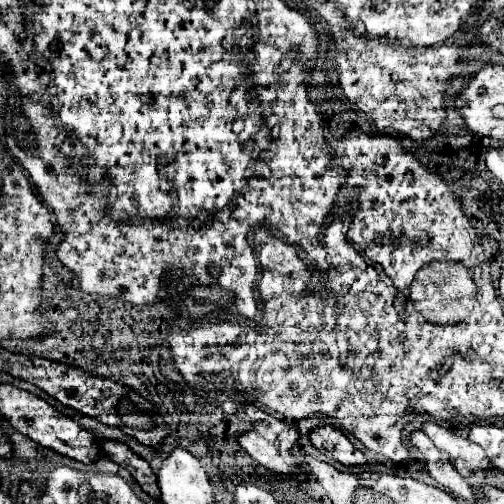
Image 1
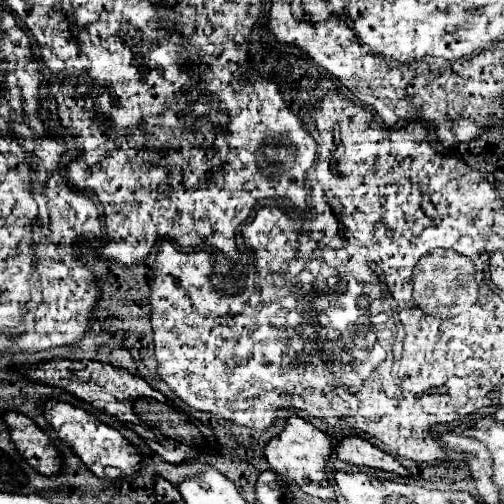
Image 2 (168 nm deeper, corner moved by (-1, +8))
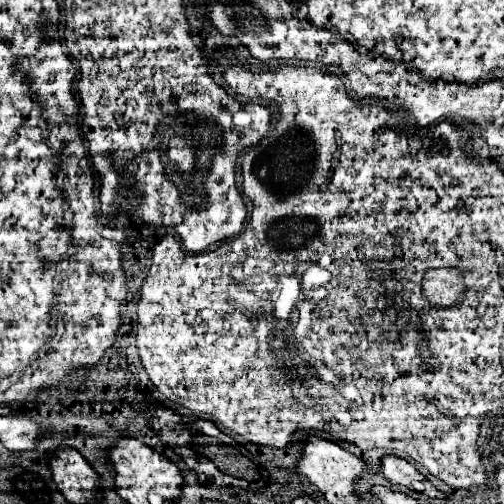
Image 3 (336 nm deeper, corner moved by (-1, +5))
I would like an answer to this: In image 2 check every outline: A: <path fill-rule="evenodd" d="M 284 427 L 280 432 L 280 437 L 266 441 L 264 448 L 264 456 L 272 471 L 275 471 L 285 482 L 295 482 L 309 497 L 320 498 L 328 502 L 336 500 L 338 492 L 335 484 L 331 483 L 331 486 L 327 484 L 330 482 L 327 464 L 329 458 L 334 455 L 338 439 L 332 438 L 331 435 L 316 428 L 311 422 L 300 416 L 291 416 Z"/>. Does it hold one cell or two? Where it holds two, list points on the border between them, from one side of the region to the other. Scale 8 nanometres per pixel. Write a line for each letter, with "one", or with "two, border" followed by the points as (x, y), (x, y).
A: one

